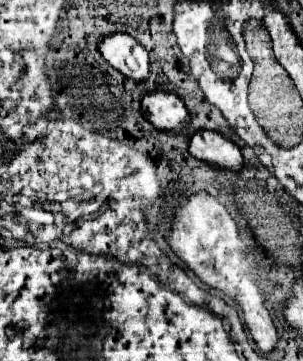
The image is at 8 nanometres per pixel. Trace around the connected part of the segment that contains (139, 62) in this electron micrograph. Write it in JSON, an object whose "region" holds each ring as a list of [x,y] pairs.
{"region":[[[114,34],[100,42],[104,60],[134,82],[144,82],[150,76],[148,52],[128,34]]]}

